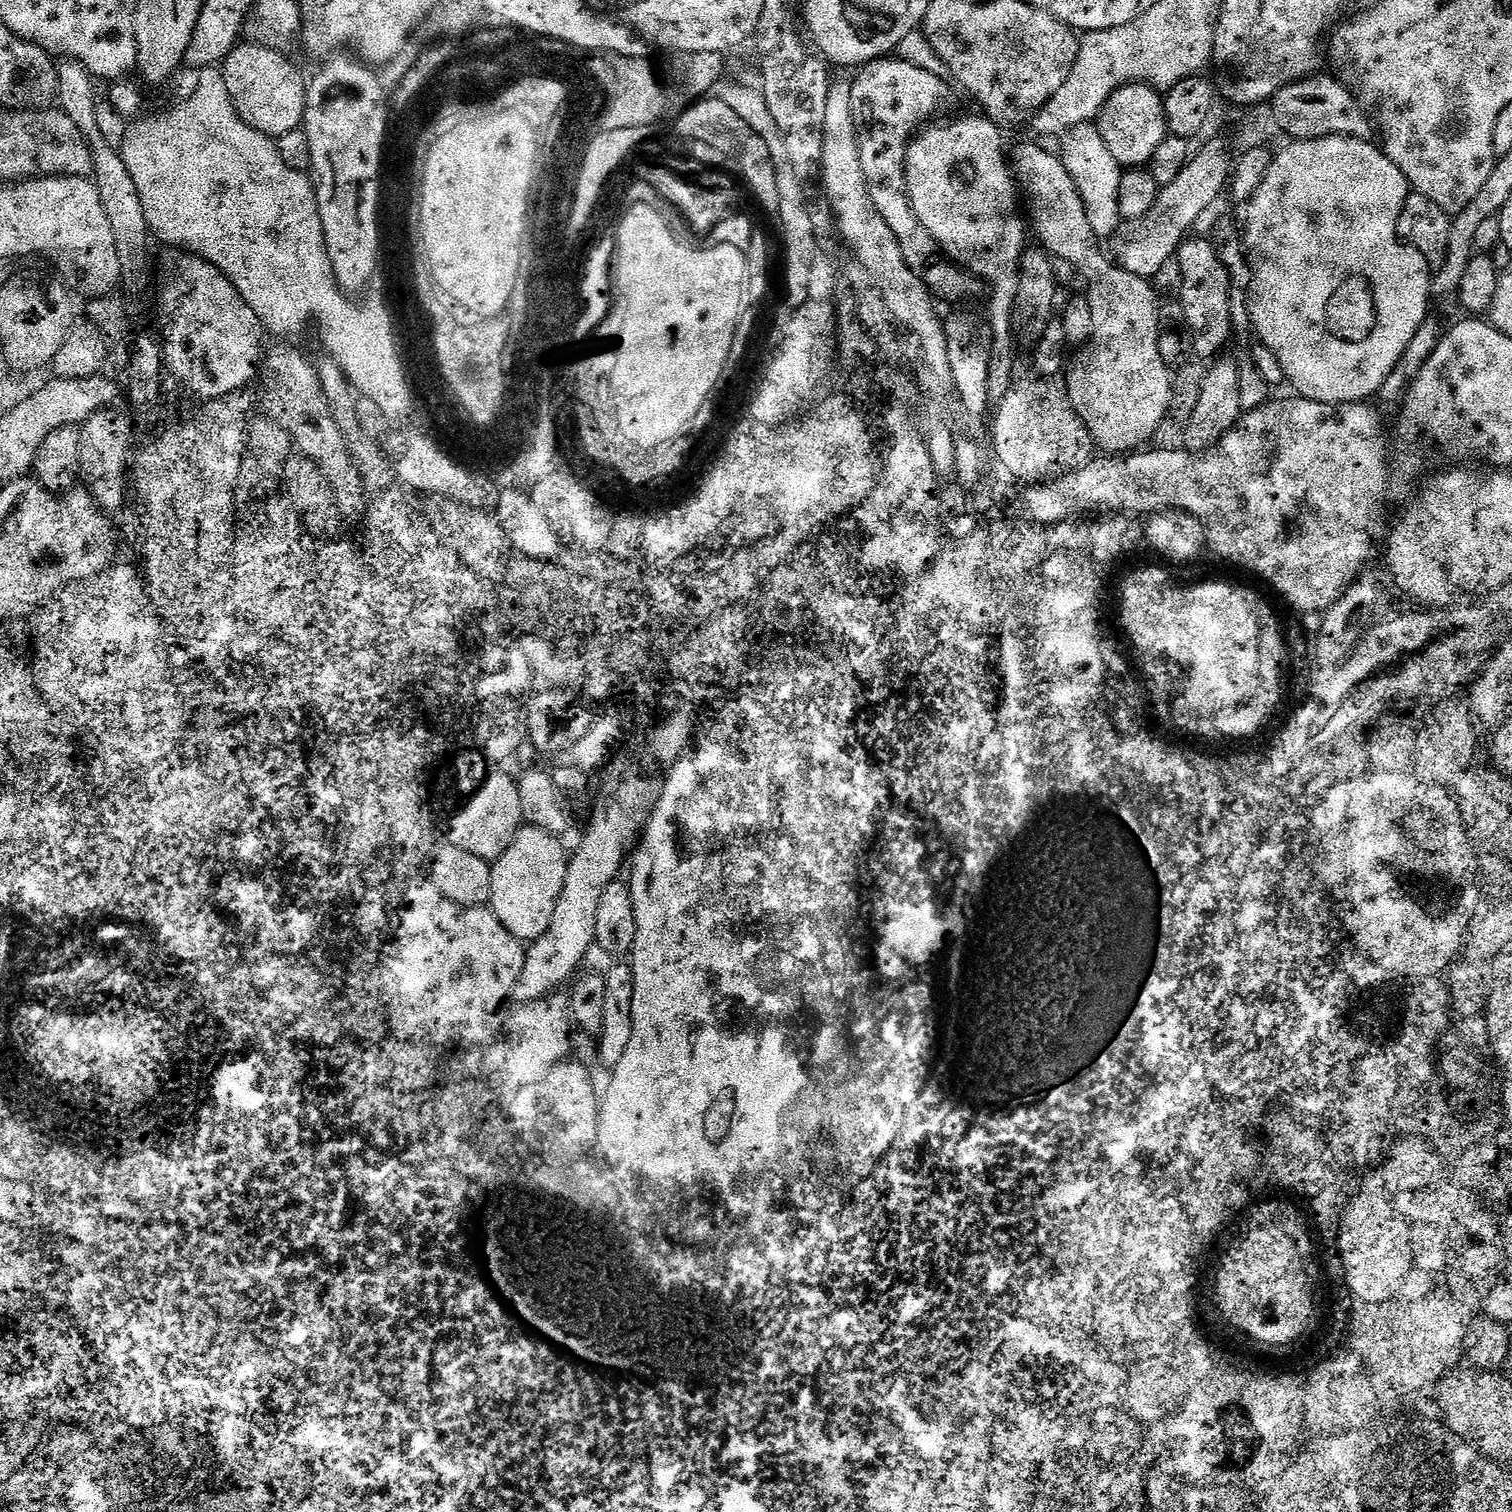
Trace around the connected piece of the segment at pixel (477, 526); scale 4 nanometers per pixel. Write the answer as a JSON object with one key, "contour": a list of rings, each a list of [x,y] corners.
{"contour":[[[430,496],[423,501],[424,517],[434,526],[434,534],[458,554],[458,558],[468,568],[473,568],[485,581],[503,581],[510,563],[510,545],[499,520],[484,508],[466,506],[457,500]]]}

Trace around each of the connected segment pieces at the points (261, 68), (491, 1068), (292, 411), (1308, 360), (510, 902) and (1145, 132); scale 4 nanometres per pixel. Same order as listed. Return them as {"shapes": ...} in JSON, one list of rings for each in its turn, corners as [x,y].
{"shapes":[[[[240,42],[222,65],[226,90],[230,90],[230,102],[234,102],[234,110],[238,110],[242,122],[273,138],[290,134],[290,130],[301,127],[304,123],[308,93],[306,76],[296,69],[294,61],[288,59],[292,58],[266,46]]],[[[553,994],[533,1003],[519,1005],[509,1017],[503,1038],[487,1051],[480,1067],[481,1074],[498,1080],[510,1090],[530,1086],[567,1059],[571,1053],[572,1023],[565,995]]],[[[270,348],[258,372],[258,385],[264,391],[258,396],[259,403],[260,400],[264,403],[263,415],[278,422],[278,426],[290,434],[295,451],[313,460],[318,470],[322,470],[326,482],[330,482],[330,490],[334,490],[341,521],[359,521],[366,511],[362,474],[358,474],[358,466],[350,454],[350,446],[346,446],[346,438],[342,438],[334,418],[330,418],[316,364],[308,361],[296,348]]],[[[1327,136],[1313,140],[1292,140],[1281,152],[1272,157],[1270,170],[1266,170],[1266,178],[1256,188],[1255,194],[1246,205],[1248,213],[1242,224],[1242,243],[1248,253],[1248,264],[1252,268],[1252,287],[1248,290],[1248,309],[1252,315],[1254,336],[1259,343],[1270,346],[1274,354],[1278,354],[1278,362],[1282,362],[1285,381],[1290,385],[1297,397],[1313,400],[1319,404],[1358,404],[1368,402],[1379,393],[1386,378],[1398,366],[1398,358],[1402,358],[1402,350],[1410,346],[1410,338],[1418,334],[1418,326],[1429,319],[1428,300],[1432,296],[1433,269],[1429,268],[1426,258],[1418,254],[1410,245],[1403,243],[1396,234],[1396,223],[1400,217],[1402,206],[1410,191],[1408,179],[1390,162],[1390,158],[1375,143],[1359,140],[1353,136]]],[[[521,827],[514,842],[506,850],[506,854],[499,856],[492,864],[490,907],[498,918],[498,922],[502,922],[502,926],[506,926],[506,930],[510,930],[510,934],[514,934],[514,938],[518,938],[522,942],[531,942],[537,940],[542,934],[546,934],[546,930],[550,926],[550,918],[554,918],[554,906],[558,906],[558,898],[564,889],[570,859],[569,853],[564,853],[564,844],[560,840],[563,839],[559,835],[541,828]]],[[[1127,84],[1114,90],[1106,106],[1102,106],[1098,117],[1102,142],[1106,142],[1110,154],[1114,154],[1116,161],[1125,169],[1151,165],[1154,150],[1158,150],[1158,146],[1162,146],[1162,142],[1169,136],[1164,99],[1149,84]]]]}

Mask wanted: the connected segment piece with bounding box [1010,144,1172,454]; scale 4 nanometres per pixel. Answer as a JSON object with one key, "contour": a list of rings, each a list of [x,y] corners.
{"contour":[[[1020,144],[1010,152],[1010,167],[1026,201],[1026,216],[1030,221],[1031,231],[1033,228],[1037,238],[1041,240],[1037,241],[1057,261],[1069,260],[1088,279],[1089,291],[1087,290],[1086,297],[1093,314],[1094,332],[1092,340],[1075,353],[1077,356],[1074,356],[1067,369],[1066,391],[1074,410],[1078,410],[1078,414],[1086,422],[1093,441],[1099,447],[1101,444],[1105,453],[1124,454],[1129,450],[1140,450],[1159,430],[1160,423],[1164,419],[1167,421],[1170,416],[1168,407],[1172,393],[1172,372],[1169,365],[1164,364],[1158,350],[1162,324],[1160,300],[1156,297],[1155,286],[1152,285],[1155,283],[1133,272],[1124,271],[1109,257],[1109,261],[1104,257],[1104,252],[1100,249],[1101,241],[1094,230],[1090,230],[1090,218],[1086,218],[1086,206],[1082,202],[1080,191],[1076,189],[1074,178],[1070,178],[1063,159],[1055,151],[1052,152],[1047,152],[1040,144]]]}

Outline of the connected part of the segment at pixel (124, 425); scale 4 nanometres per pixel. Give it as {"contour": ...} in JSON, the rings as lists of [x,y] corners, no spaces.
{"contour":[[[115,407],[103,408],[94,414],[85,424],[79,425],[82,447],[78,462],[80,463],[80,480],[88,493],[96,499],[99,508],[105,513],[116,514],[125,507],[124,498],[130,494],[130,461],[134,456],[132,448],[132,424],[116,412]]]}

